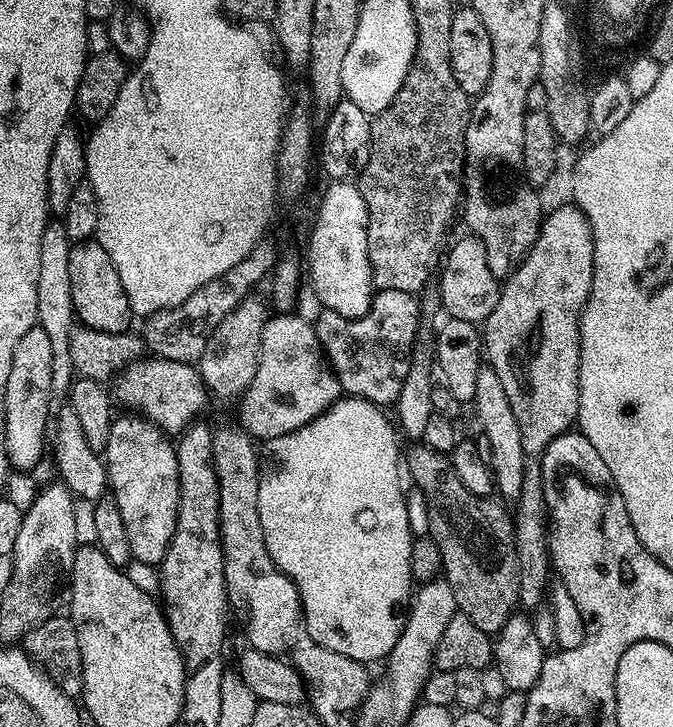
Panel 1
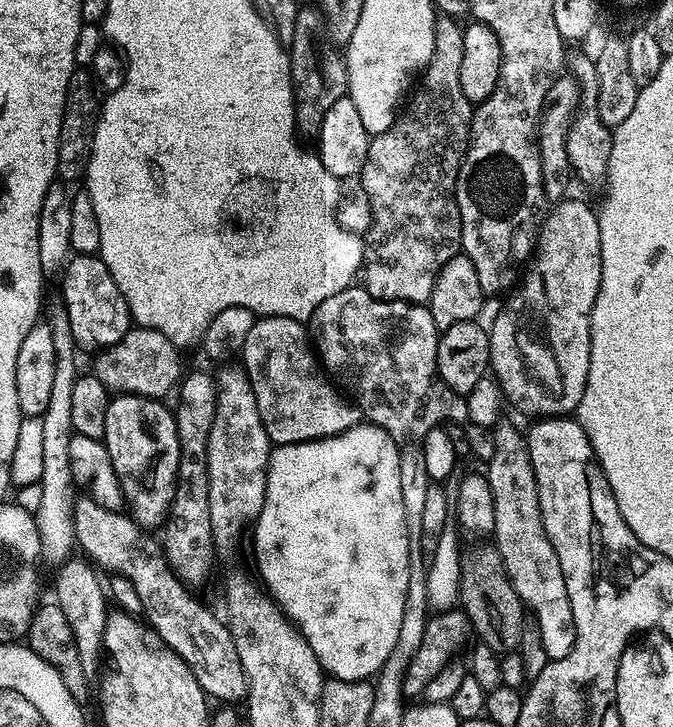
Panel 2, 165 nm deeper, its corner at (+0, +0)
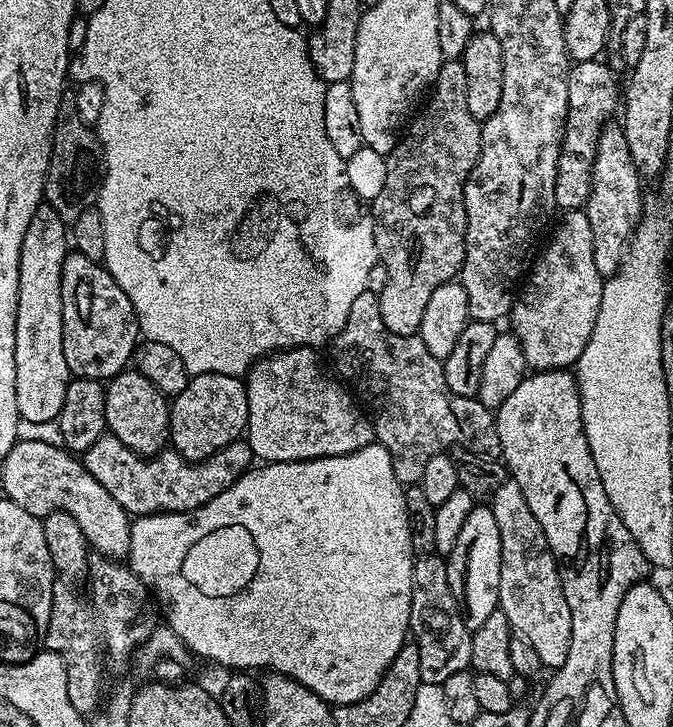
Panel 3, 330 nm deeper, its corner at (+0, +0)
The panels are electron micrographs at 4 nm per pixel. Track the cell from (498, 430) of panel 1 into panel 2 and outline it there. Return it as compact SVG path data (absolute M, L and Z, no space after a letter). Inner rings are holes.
M507 422L495 425L492 434L493 452L486 475L490 494L494 494L494 546L502 558L508 581L514 586L531 619L532 616L536 619L534 628L542 638L548 660L566 658L576 637L574 610L570 610L570 594L566 594L566 578L562 578L558 554L554 554L554 546L550 546L550 538L542 522L538 482L534 478L528 442L523 431L519 432Z

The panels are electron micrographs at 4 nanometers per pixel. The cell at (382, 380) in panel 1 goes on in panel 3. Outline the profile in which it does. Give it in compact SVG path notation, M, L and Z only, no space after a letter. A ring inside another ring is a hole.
M365 290L354 298L346 322L330 341L331 348L339 379L370 413L375 439L388 450L400 484L419 485L426 462L459 444L469 450L479 450L489 458L500 456L493 409L482 407L476 398L452 405L454 397L446 386L442 361L426 350L419 335L403 336L386 330L375 291Z

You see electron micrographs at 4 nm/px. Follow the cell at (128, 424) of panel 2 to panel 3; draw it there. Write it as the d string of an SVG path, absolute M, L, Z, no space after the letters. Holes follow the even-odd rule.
M125 370L112 377L106 384L107 431L117 436L123 444L130 446L145 458L165 451L169 443L168 413L169 401L141 372Z

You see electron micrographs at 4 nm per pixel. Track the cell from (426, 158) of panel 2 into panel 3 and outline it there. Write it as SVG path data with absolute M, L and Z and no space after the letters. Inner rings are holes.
M463 59L445 60L440 65L436 83L432 85L427 100L428 105L424 109L421 107L411 117L406 131L397 139L394 150L388 153L385 162L386 182L371 205L376 215L376 254L382 268L384 264L384 276L388 279L388 285L378 292L382 322L386 322L386 330L403 336L419 333L422 313L426 310L426 302L430 302L430 294L434 294L434 290L438 290L438 286L447 280L456 280L460 275L466 242L464 183L468 181L480 153L481 121L476 120L474 114L470 114L470 106L466 106Z

